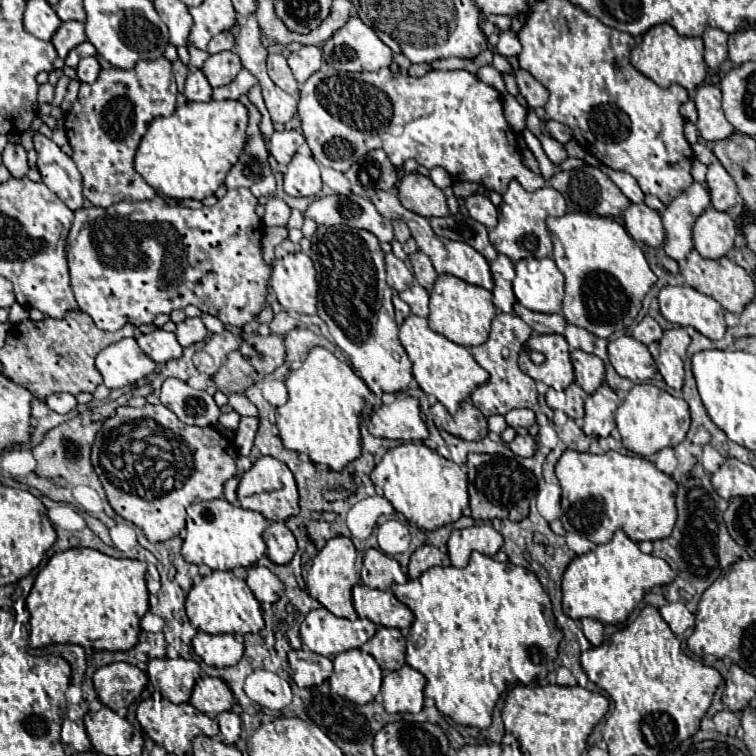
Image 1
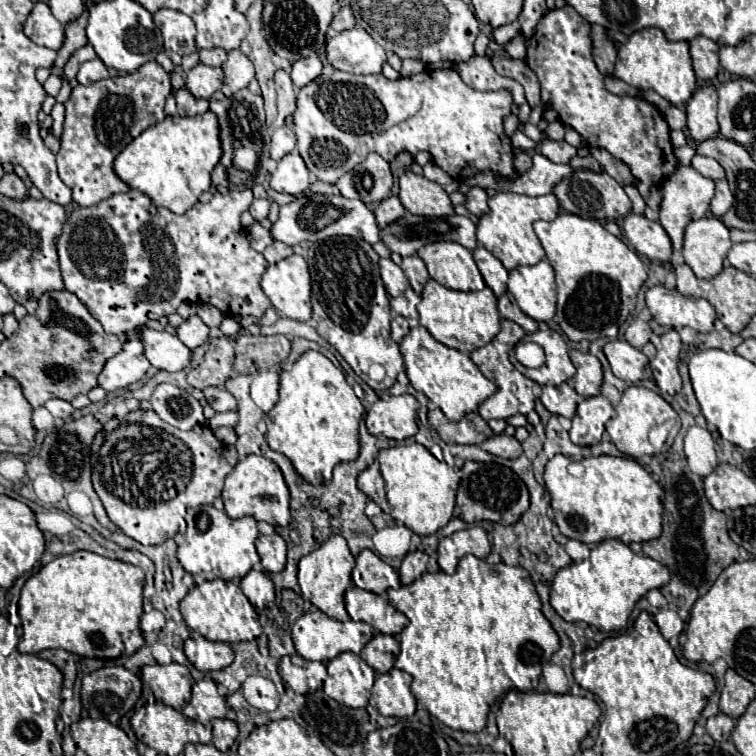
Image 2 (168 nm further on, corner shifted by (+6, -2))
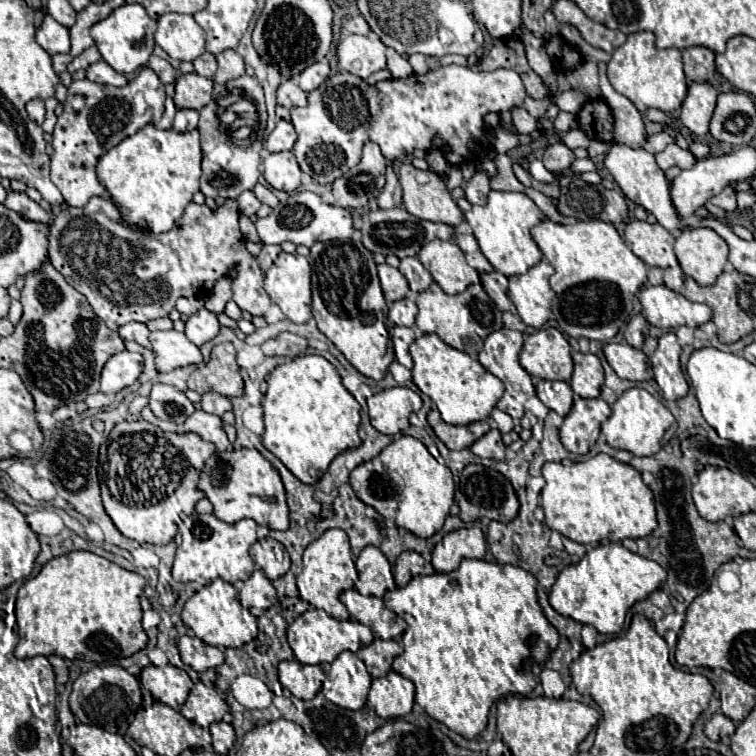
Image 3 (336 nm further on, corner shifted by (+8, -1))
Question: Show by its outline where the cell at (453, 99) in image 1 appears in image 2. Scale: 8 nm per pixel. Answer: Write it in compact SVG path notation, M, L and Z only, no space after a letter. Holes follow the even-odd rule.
M330 64L324 66L324 72L322 76L318 76L316 80L312 80L308 86L304 86L300 92L298 92L298 106L296 106L296 112L294 112L294 130L296 130L296 136L298 136L298 152L300 156L304 158L306 162L306 168L322 182L328 182L328 184L334 184L342 174L346 174L348 170L352 170L354 166L358 166L360 162L364 162L364 158L370 154L370 152L376 152L380 154L384 160L392 162L396 158L396 154L400 152L410 152L410 154L416 154L420 150L426 150L432 154L432 160L446 172L450 174L452 178L456 180L466 180L482 170L492 170L494 174L502 174L502 176L516 176L514 172L514 154L512 154L512 144L510 144L510 138L506 136L504 132L504 126L502 126L502 118L506 114L510 114L510 106L512 106L512 94L510 90L492 90L492 92L480 92L480 90L474 90L470 88L468 84L464 84L464 80L460 78L460 74L456 70L424 70L420 74L414 74L414 76L408 76L408 78L398 78L396 82L392 80L386 80L382 74L372 74L372 76L356 76L356 74L348 74L348 72L340 72L336 68L332 68Z

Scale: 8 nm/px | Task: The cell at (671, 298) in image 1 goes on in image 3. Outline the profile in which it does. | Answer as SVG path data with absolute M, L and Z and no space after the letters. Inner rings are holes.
M664 285L644 287L638 293L638 299L642 303L646 321L662 329L678 329L680 325L700 327L712 319L712 309L708 305L688 301L684 295Z

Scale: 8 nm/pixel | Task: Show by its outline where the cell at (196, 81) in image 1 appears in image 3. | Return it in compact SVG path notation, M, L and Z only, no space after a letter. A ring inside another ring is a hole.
M178 109L174 117L172 129L176 131L190 131L198 125L198 111L196 109Z

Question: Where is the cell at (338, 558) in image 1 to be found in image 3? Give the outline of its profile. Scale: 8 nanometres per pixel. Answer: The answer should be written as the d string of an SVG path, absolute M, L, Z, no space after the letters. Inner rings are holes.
M330 529L326 531L318 541L312 541L304 551L302 571L298 575L298 591L300 599L308 601L316 609L324 609L334 619L348 619L346 607L340 603L340 593L354 587L356 579L356 567L350 553L348 537L342 529Z

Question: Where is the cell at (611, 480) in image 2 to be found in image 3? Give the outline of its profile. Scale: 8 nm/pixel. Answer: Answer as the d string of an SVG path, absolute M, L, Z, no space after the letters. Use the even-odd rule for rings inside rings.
M598 453L596 457L572 465L546 463L542 467L546 487L542 489L542 509L546 525L560 535L588 545L602 539L640 539L648 537L656 527L656 505L650 487L642 481L640 471L632 465L618 463L610 455Z

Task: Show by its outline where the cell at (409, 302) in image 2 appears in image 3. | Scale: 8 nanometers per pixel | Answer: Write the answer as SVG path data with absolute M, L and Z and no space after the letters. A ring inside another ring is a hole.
M404 297L404 299L398 299L390 305L390 311L388 311L388 319L390 323L394 325L404 325L404 327L414 327L414 321L416 321L416 303L410 299L410 297Z

